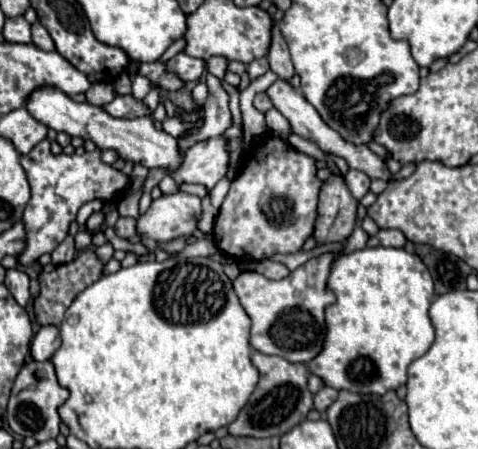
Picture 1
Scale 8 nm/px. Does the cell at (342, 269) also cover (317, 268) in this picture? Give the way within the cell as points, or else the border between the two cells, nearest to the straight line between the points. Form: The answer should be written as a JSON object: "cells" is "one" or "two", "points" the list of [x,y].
{"cells":"two","points":[[322,348],[323,340],[326,336],[324,311],[329,304],[335,301],[334,294],[328,291],[326,287],[327,278],[334,261]]}

